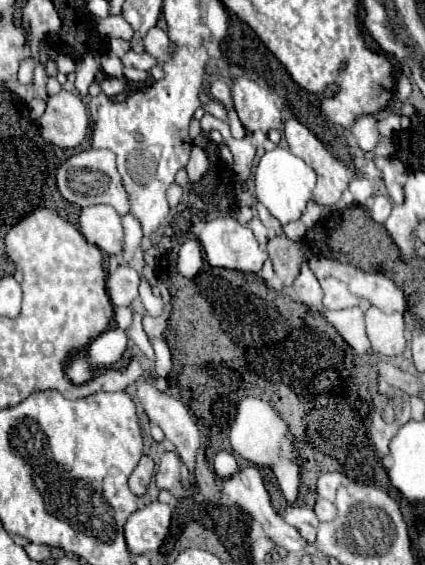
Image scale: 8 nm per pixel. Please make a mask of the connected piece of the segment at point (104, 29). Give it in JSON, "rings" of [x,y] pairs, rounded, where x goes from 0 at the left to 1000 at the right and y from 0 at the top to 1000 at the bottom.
{"rings":[[[256,28],[242,35],[228,35],[228,57],[238,64],[256,64],[256,67],[308,67],[313,53],[308,46],[294,39],[289,28]]]}

